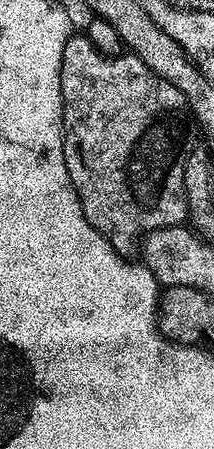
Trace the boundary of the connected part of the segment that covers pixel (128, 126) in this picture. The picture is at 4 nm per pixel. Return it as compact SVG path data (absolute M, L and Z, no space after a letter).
M76 33L69 34L64 52L62 53L62 65L60 66L60 88L64 98L64 156L66 157L66 169L70 173L70 181L80 198L80 204L84 210L86 221L98 229L106 237L108 244L114 248L118 254L128 257L131 251L137 250L138 244L145 236L151 234L157 229L166 229L167 227L179 227L189 218L188 201L186 199L186 185L184 184L184 170L186 169L186 157L190 157L192 148L197 146L198 127L194 122L194 116L190 109L190 101L170 81L166 81L158 73L151 71L138 57L131 53L123 55L103 55L88 40L87 34Z

